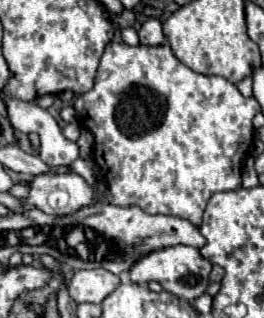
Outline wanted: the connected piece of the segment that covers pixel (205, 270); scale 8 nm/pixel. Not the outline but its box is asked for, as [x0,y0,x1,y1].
[128,244,212,302]

